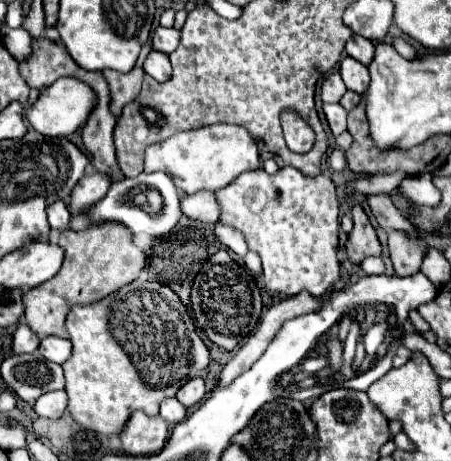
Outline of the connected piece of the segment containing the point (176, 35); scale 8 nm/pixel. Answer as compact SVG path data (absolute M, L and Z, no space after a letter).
M158 27L154 31L154 37L152 37L152 45L156 51L162 51L162 53L172 53L180 43L180 31L176 31L174 27Z

